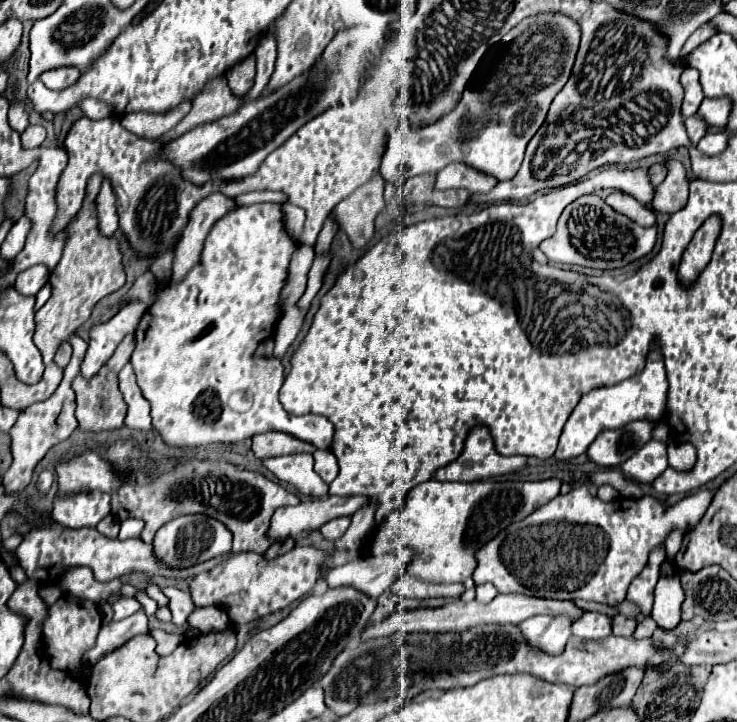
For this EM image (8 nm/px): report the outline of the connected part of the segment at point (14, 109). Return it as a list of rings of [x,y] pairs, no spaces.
[[[11,102],[11,108],[9,108],[9,124],[11,128],[15,128],[17,132],[23,132],[29,122],[27,122],[27,112],[23,110],[23,104],[17,104],[17,102]]]

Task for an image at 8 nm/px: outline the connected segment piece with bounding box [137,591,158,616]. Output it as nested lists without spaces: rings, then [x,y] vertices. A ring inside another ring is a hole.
[[[139,591],[137,593],[137,600],[141,602],[141,605],[144,607],[145,613],[148,616],[155,614],[158,608],[157,602],[150,598],[145,591]]]

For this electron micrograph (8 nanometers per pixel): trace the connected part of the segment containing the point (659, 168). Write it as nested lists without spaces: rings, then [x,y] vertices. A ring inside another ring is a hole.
[[[653,164],[653,166],[649,168],[649,180],[651,180],[653,186],[659,186],[659,184],[665,180],[665,176],[667,176],[665,164]]]

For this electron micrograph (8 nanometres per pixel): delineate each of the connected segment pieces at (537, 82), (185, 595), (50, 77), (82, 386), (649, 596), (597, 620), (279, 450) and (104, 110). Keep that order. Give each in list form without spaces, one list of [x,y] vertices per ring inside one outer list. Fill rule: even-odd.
[[[559,14],[525,18],[483,56],[461,102],[447,118],[421,130],[391,134],[379,170],[381,176],[401,184],[419,172],[437,174],[451,162],[463,162],[497,180],[511,180],[521,166],[527,142],[543,124],[551,100],[567,82],[577,48],[579,24],[575,20]]]
[[[167,587],[162,592],[169,599],[169,608],[172,613],[172,622],[176,625],[182,625],[186,622],[188,616],[197,607],[194,605],[189,592],[184,592],[176,587]]]
[[[57,68],[57,70],[43,72],[39,78],[49,90],[63,90],[63,88],[71,86],[79,76],[81,74],[77,68]]]
[[[129,334],[121,342],[111,360],[101,368],[100,372],[91,380],[85,380],[79,376],[79,388],[75,388],[77,407],[75,416],[78,427],[89,432],[103,432],[103,430],[115,430],[123,426],[125,414],[127,414],[127,404],[123,400],[123,394],[119,392],[119,372],[121,368],[131,360],[131,354],[135,350],[135,335]]]
[[[665,546],[655,548],[649,556],[647,568],[629,586],[627,600],[635,602],[645,614],[649,614],[651,606],[653,606],[653,590],[655,590],[655,584],[659,580],[659,566],[663,560],[665,560]]]
[[[587,612],[573,622],[573,636],[581,640],[603,640],[611,634],[611,618],[599,612]]]
[[[263,432],[253,438],[253,452],[257,458],[263,460],[293,452],[315,452],[315,446],[309,442],[301,442],[285,432]]]
[[[87,98],[87,100],[83,100],[83,102],[79,104],[79,108],[81,108],[87,116],[91,116],[93,120],[113,116],[111,108],[107,108],[107,104],[103,104],[103,102],[95,102],[95,98]]]

